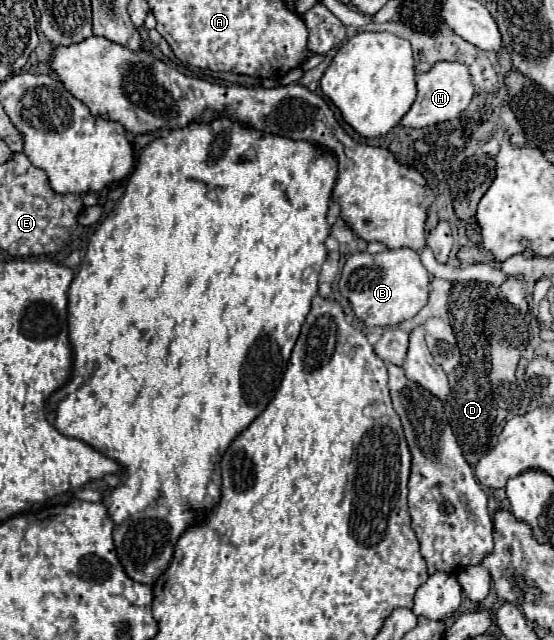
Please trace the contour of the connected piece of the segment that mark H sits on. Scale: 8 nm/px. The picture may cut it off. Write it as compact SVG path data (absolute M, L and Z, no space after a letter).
M435 62L431 66L431 70L417 74L417 100L413 102L411 110L403 116L401 126L409 126L409 128L425 128L425 126L433 126L437 122L445 122L451 118L457 118L471 102L475 88L473 88L473 78L469 74L467 64L463 62Z

